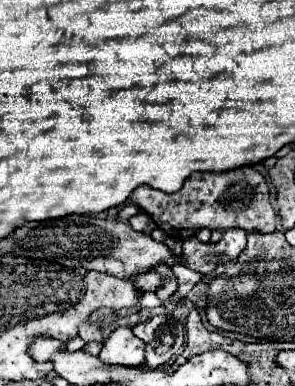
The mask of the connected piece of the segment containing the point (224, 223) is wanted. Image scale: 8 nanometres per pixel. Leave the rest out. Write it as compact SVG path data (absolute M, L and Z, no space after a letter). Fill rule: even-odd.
M240 167L224 173L192 173L176 193L164 193L142 185L132 193L130 201L148 213L166 235L180 241L194 237L204 227L220 233L234 227L246 233L272 233L276 229L276 213L270 203L268 185L254 167Z

